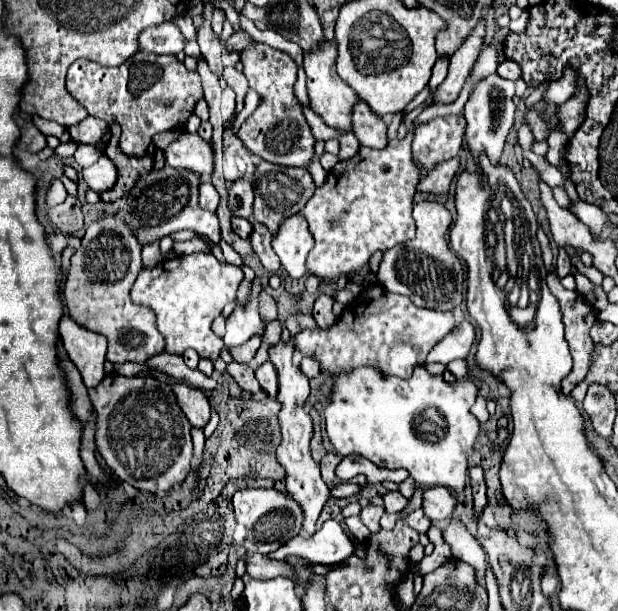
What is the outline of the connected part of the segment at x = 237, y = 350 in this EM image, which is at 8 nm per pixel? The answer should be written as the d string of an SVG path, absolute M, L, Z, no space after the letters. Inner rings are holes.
M253 336L253 338L247 340L245 344L235 346L235 348L229 348L229 352L231 352L231 356L233 356L235 362L251 364L251 360L255 358L255 352L259 350L259 342L261 342L261 338L259 338L259 336Z

